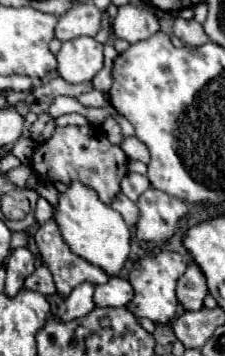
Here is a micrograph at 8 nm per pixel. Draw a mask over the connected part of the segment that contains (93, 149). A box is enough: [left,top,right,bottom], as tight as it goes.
[31,125,127,205]

